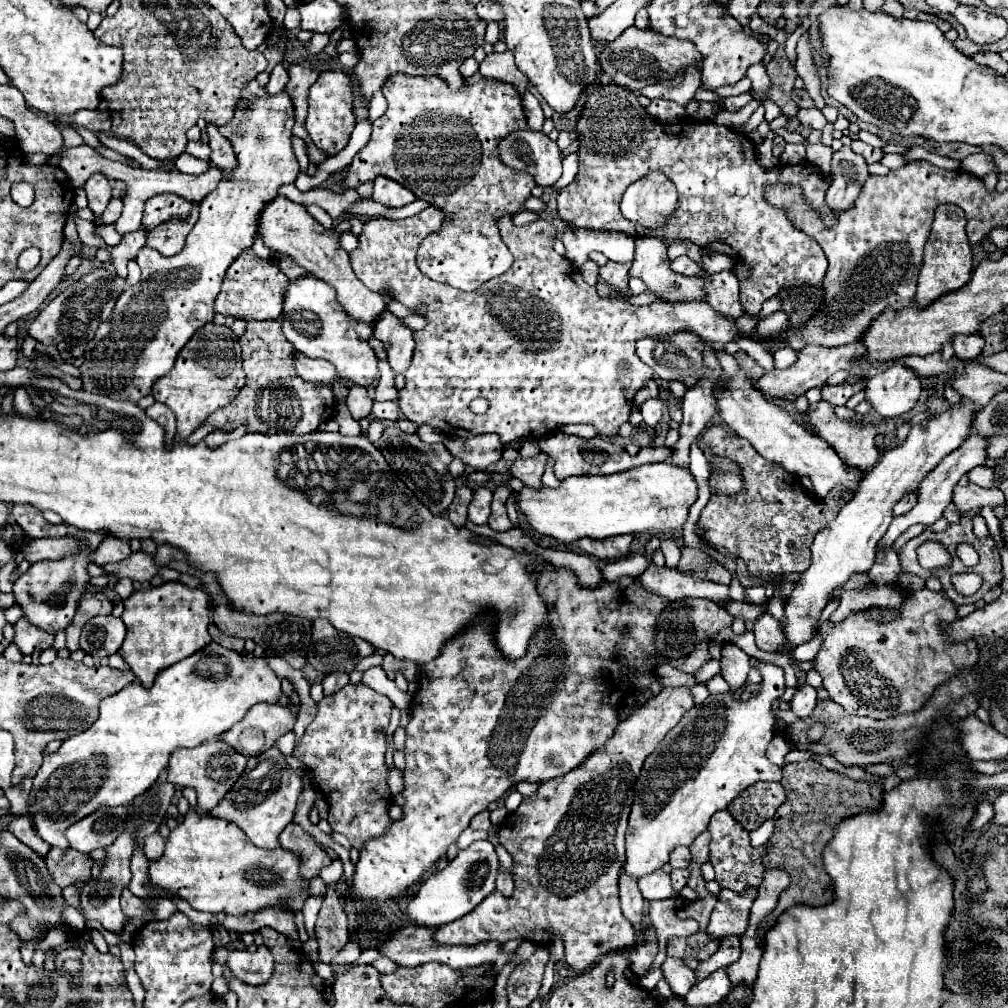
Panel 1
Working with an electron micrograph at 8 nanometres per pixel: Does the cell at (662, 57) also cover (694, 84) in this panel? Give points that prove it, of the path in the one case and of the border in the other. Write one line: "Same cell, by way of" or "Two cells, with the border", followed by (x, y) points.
Two cells, with the border (640, 92), (646, 86), (655, 84), (658, 80), (673, 79), (675, 75), (680, 73)

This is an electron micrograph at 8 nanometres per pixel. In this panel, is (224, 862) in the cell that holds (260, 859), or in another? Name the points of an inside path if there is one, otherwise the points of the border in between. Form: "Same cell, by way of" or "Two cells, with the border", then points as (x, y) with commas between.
Same cell, by way of (242, 860)

